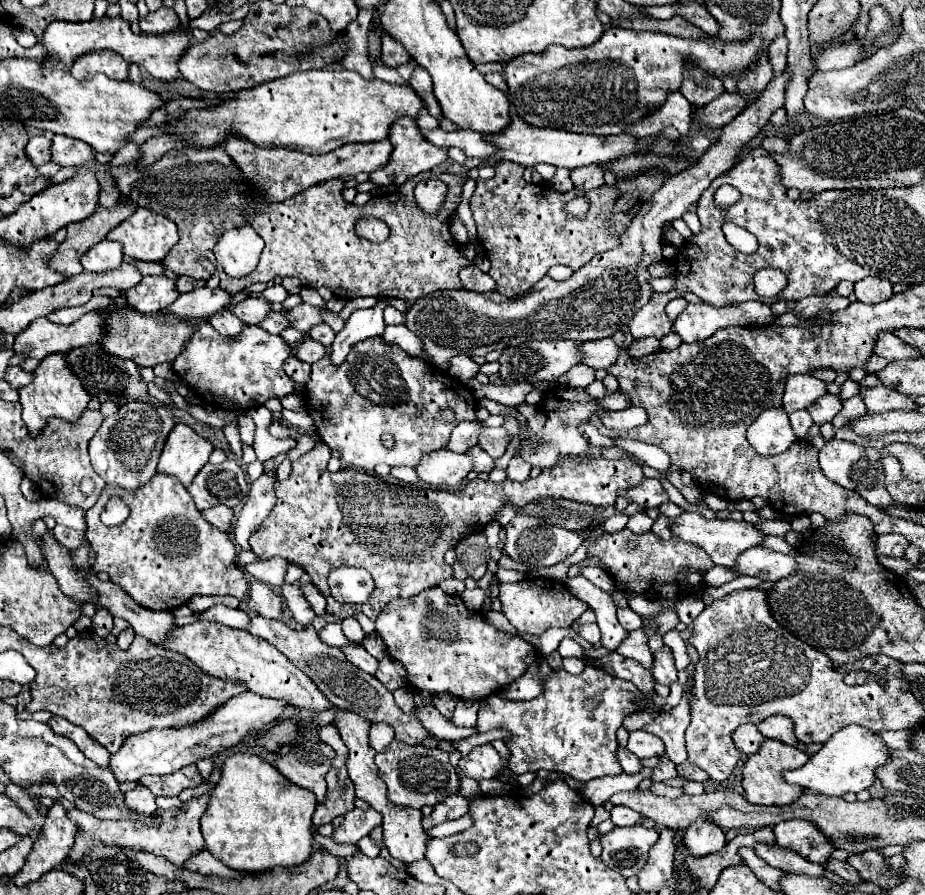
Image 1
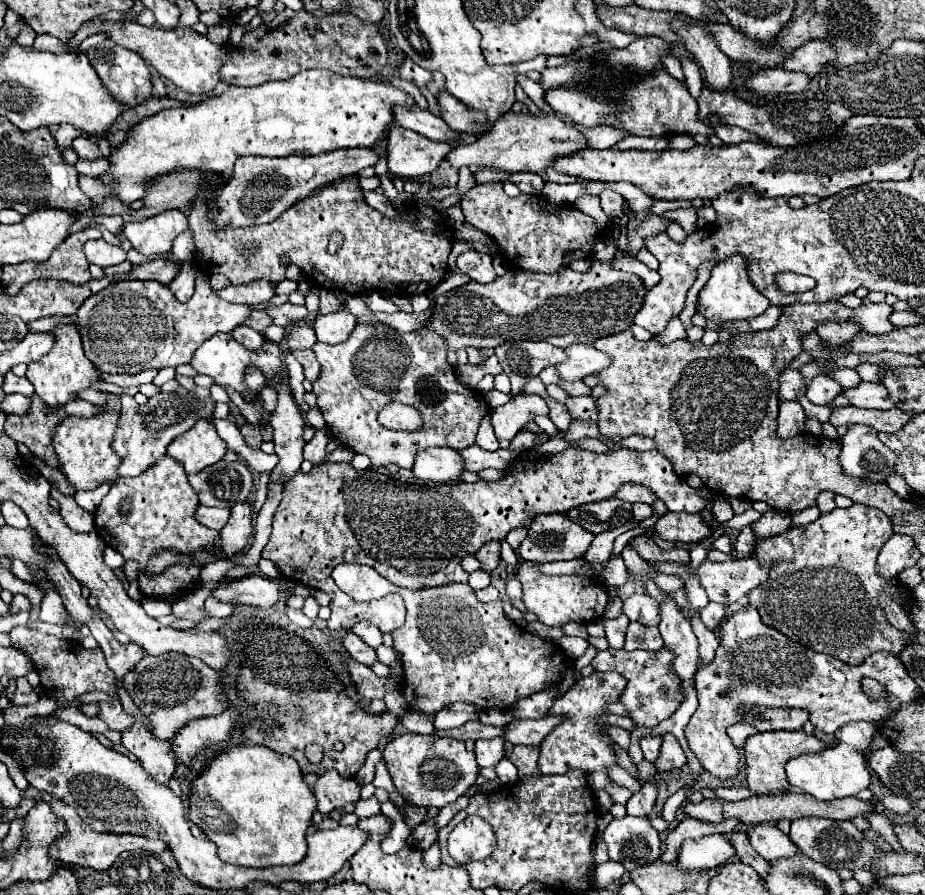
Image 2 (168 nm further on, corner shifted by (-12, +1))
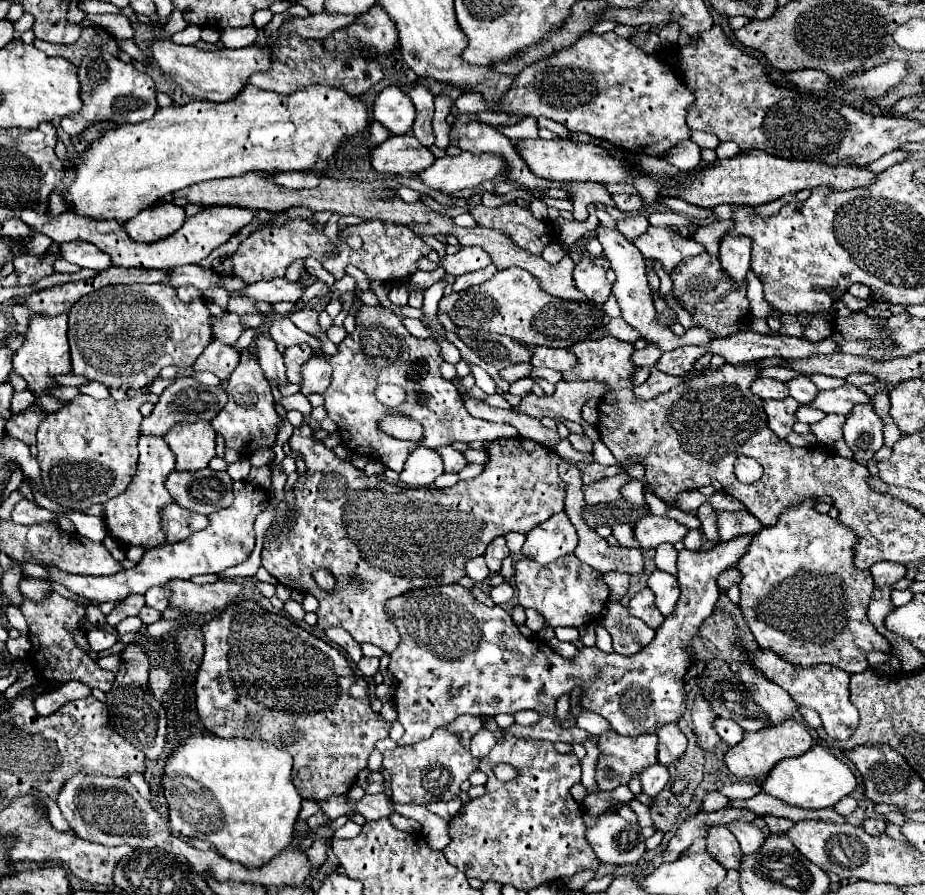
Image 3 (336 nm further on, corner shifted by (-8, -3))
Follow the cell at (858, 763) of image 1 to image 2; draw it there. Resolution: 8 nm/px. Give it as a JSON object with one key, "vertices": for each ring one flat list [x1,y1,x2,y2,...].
{"vertices":[[856,721,844,725,842,729,836,731,836,739,838,739,836,747,824,749,820,753,804,753,786,763,788,783,806,795,812,795,818,801,832,801,832,799,856,795,858,791,870,785,870,773,862,749,870,745,874,733,876,733,876,725,868,721]]}

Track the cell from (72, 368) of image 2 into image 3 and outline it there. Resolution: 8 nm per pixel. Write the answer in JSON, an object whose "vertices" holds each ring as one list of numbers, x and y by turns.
{"vertices":[[34,315,30,319,30,327,26,331,24,345,14,355,14,371,22,375,28,381,28,389,38,397,52,397,50,389,60,387,54,379,54,375,68,375,72,373,72,359,70,359,70,347,68,347,68,317,38,317]]}

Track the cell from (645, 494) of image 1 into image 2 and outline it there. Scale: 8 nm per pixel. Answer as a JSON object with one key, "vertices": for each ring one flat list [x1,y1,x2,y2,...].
{"vertices":[[626,483,624,487,620,487,620,491,616,491,614,497,622,499,622,501,628,501,628,503,642,501,642,503,648,503,648,505,654,503,654,499,656,499,656,495,648,487,636,485,636,483]]}

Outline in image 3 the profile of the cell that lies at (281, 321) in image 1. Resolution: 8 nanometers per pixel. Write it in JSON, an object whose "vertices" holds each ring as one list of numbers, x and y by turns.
{"vertices":[[224,313,212,319,212,331,216,331,216,339,222,343,234,345,244,331,244,325,236,313]]}

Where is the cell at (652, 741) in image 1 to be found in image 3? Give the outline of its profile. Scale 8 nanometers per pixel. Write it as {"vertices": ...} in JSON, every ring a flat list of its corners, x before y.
{"vertices":[[614,731,600,735,600,757,598,757,598,767,596,767,596,783,600,791,612,791,618,785,628,785,632,773,640,773,646,767,656,763,656,735,638,735,638,737,622,737]]}

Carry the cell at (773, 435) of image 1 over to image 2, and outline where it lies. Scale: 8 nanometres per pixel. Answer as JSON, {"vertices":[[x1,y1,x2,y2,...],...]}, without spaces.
{"vertices":[[780,401,778,437,788,439,804,433,804,421,806,421,806,415,798,401]]}

